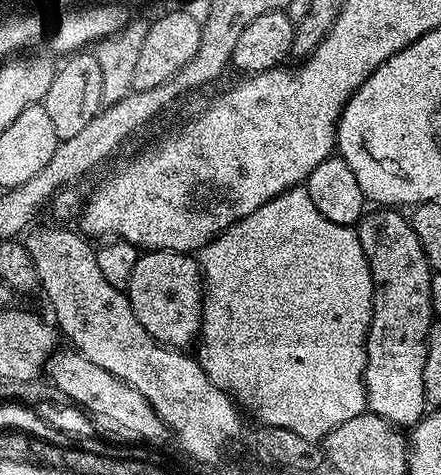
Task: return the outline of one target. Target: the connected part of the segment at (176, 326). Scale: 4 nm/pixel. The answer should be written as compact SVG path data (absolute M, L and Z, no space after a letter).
M145 251L140 256L138 265L134 265L134 273L130 273L130 281L126 294L138 321L142 321L142 329L150 333L157 343L173 349L187 348L187 343L200 334L200 318L204 312L204 288L200 264L195 258L183 251Z

